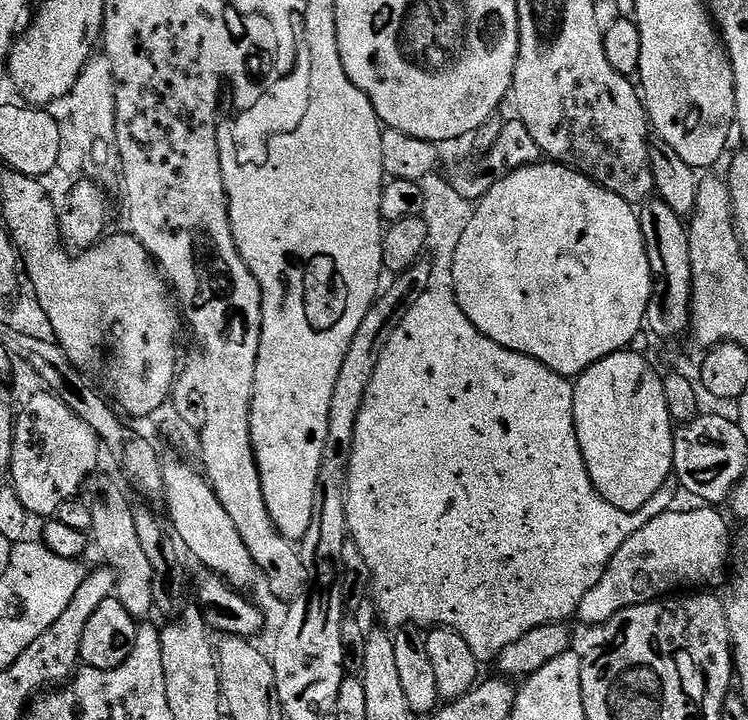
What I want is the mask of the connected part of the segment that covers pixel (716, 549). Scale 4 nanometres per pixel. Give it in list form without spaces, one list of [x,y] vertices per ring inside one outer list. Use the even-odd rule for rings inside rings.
[[[710,506],[698,507],[686,512],[664,512],[648,521],[632,536],[627,535],[617,552],[613,553],[603,577],[578,603],[576,614],[579,614],[581,620],[596,628],[607,624],[610,617],[632,605],[652,603],[680,588],[684,589],[678,591],[691,589],[688,588],[690,586],[708,586],[720,578],[722,580],[730,562],[732,534],[718,513],[720,511]]]

